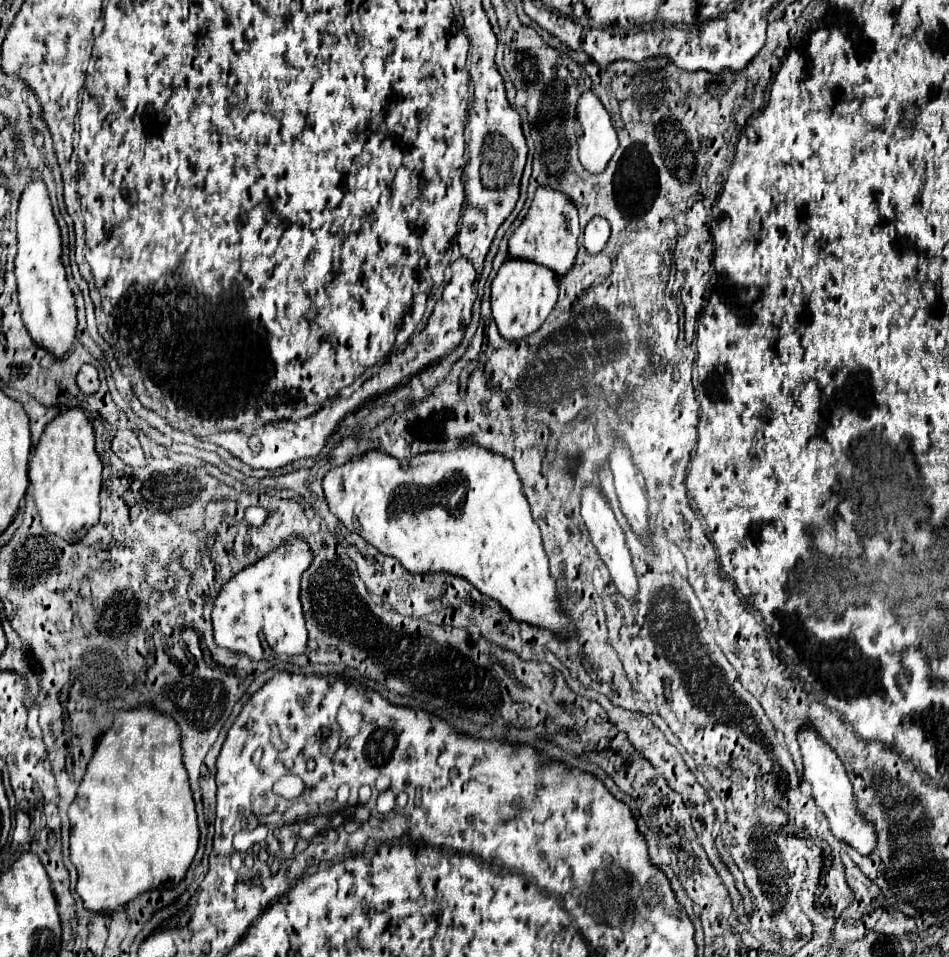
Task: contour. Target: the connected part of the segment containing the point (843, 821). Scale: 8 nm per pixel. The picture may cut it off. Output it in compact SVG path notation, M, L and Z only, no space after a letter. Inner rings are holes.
M805 720L799 726L797 742L799 742L799 748L801 748L801 758L803 758L803 778L811 786L813 800L815 800L817 808L821 810L825 820L829 822L831 834L837 840L851 844L859 854L863 854L863 856L869 854L875 848L875 830L863 814L855 812L851 782L849 782L849 776L847 776L841 760L837 758L833 748L819 736L819 732L815 730L815 726L809 720Z

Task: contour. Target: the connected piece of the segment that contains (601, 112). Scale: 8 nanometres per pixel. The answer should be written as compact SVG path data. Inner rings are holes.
M593 90L583 92L577 100L577 120L583 130L583 134L577 138L579 162L587 172L603 172L619 142L611 116Z

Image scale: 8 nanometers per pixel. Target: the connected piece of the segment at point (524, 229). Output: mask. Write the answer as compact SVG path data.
M541 186L541 188L537 188L531 208L525 214L521 226L509 238L509 256L533 260L537 264L551 268L555 274L561 276L573 266L579 234L581 234L581 230L579 230L579 220L577 220L577 208L569 200L569 196L565 196L563 192L557 192L553 188Z

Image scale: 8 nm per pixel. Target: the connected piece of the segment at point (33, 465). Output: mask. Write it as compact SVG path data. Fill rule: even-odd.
M81 408L59 412L41 434L29 458L29 484L45 530L63 540L75 540L99 520L101 460L95 452L95 432Z

